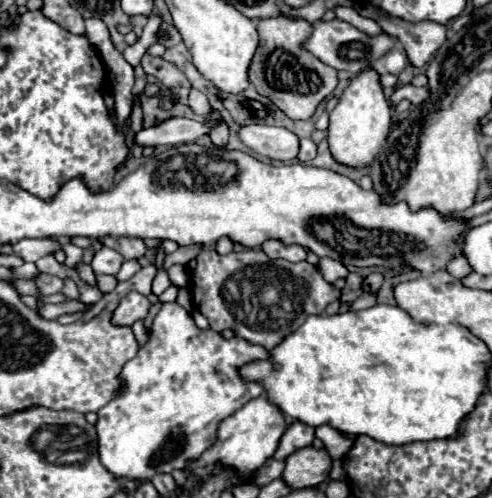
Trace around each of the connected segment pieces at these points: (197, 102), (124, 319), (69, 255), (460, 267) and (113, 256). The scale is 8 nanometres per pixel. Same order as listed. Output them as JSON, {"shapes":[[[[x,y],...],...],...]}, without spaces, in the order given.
{"shapes":[[[[191,90],[191,94],[189,94],[189,108],[191,108],[195,114],[205,116],[205,118],[213,112],[211,106],[209,106],[209,100],[207,100],[205,94],[201,94],[199,90]]],[[[129,292],[117,306],[115,314],[113,314],[113,324],[121,324],[121,326],[131,326],[137,320],[143,320],[149,312],[151,302],[147,300],[147,296],[139,294],[139,292]]],[[[72,243],[62,246],[62,251],[66,255],[64,264],[69,268],[74,268],[77,264],[82,262],[83,249],[79,248]]],[[[457,254],[457,256],[453,256],[449,262],[447,262],[447,272],[449,274],[453,274],[455,278],[463,278],[463,276],[467,276],[469,272],[471,272],[471,266],[467,264],[467,260],[465,260],[465,256],[463,254]]],[[[103,246],[103,248],[93,256],[91,268],[95,270],[95,274],[117,274],[123,262],[125,262],[125,258],[123,258],[117,250],[111,250],[111,248],[105,248],[105,246]]]]}

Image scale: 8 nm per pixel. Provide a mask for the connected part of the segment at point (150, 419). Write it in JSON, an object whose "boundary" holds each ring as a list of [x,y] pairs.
{"boundary":[[[171,302],[171,304],[163,304],[163,308],[159,310],[159,314],[155,316],[153,320],[153,328],[151,328],[151,334],[149,334],[149,340],[145,344],[139,346],[139,352],[133,360],[129,360],[125,366],[123,366],[123,372],[121,372],[121,378],[125,380],[125,386],[127,386],[127,392],[119,394],[115,400],[111,400],[109,404],[105,404],[97,414],[99,414],[99,422],[97,422],[97,436],[99,436],[99,460],[101,464],[117,478],[139,478],[139,476],[147,476],[151,478],[153,474],[157,472],[171,472],[173,468],[183,468],[185,462],[189,458],[197,458],[209,444],[215,442],[215,432],[217,432],[217,426],[221,420],[225,420],[227,416],[231,416],[235,410],[239,410],[241,406],[245,406],[249,400],[257,398],[263,394],[263,386],[261,384],[251,384],[251,382],[243,382],[239,378],[239,366],[251,362],[251,360],[261,360],[261,358],[267,358],[267,350],[265,348],[259,348],[257,344],[249,344],[247,340],[243,338],[237,338],[233,336],[231,340],[225,340],[221,334],[213,332],[211,328],[209,330],[199,330],[191,318],[191,314],[179,306],[177,302]]]}

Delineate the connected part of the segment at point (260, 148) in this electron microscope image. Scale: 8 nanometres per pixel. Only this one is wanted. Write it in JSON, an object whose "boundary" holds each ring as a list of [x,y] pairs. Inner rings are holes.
{"boundary":[[[249,124],[241,126],[237,136],[251,152],[267,156],[271,160],[289,162],[295,160],[299,152],[299,138],[287,128]]]}

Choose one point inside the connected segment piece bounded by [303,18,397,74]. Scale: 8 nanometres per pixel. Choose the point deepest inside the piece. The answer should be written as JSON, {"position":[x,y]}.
{"position":[336,43]}

